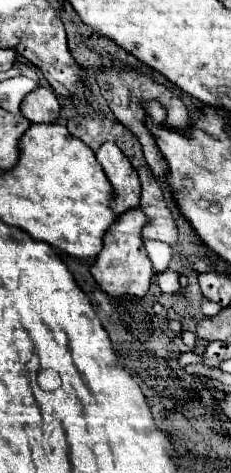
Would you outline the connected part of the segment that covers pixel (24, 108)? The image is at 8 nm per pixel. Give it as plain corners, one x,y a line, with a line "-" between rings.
45,87
35,89
21,103
21,113
31,123
55,123
55,119
59,117
59,109
61,107
59,107
57,97

